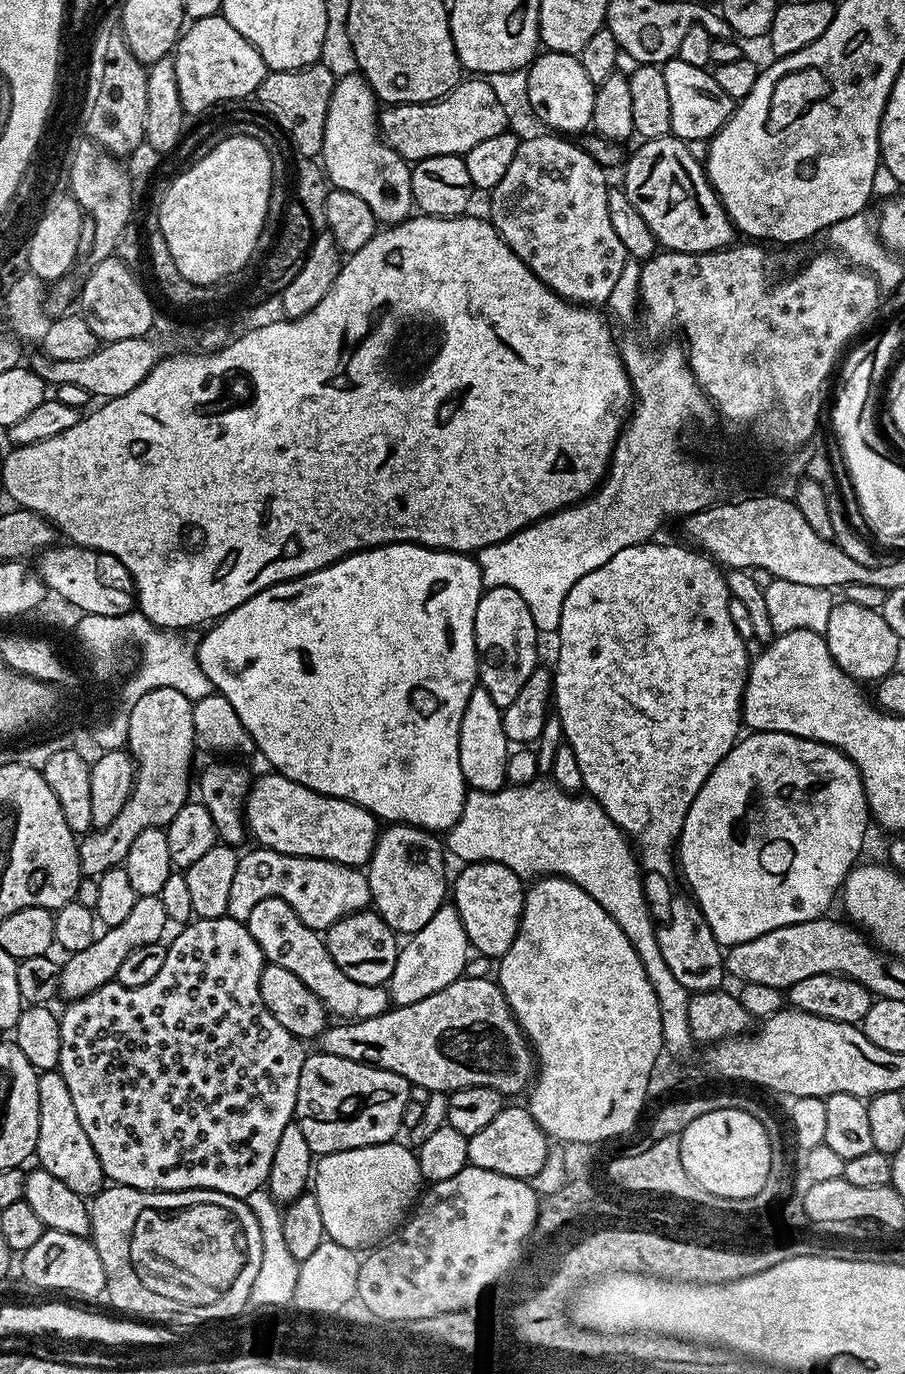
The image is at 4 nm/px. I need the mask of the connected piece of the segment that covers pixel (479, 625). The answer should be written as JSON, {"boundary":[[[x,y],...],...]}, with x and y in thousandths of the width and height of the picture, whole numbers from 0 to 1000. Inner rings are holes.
{"boundary":[[[540,428],[534,432],[528,438],[528,444],[524,447],[524,464],[526,465],[526,485],[528,487],[528,498],[546,508],[546,514],[557,516],[572,508],[577,499],[581,499],[581,493],[594,485],[592,480],[592,465],[594,461],[592,453],[586,447],[586,441],[572,432],[572,429],[562,428]]]}

